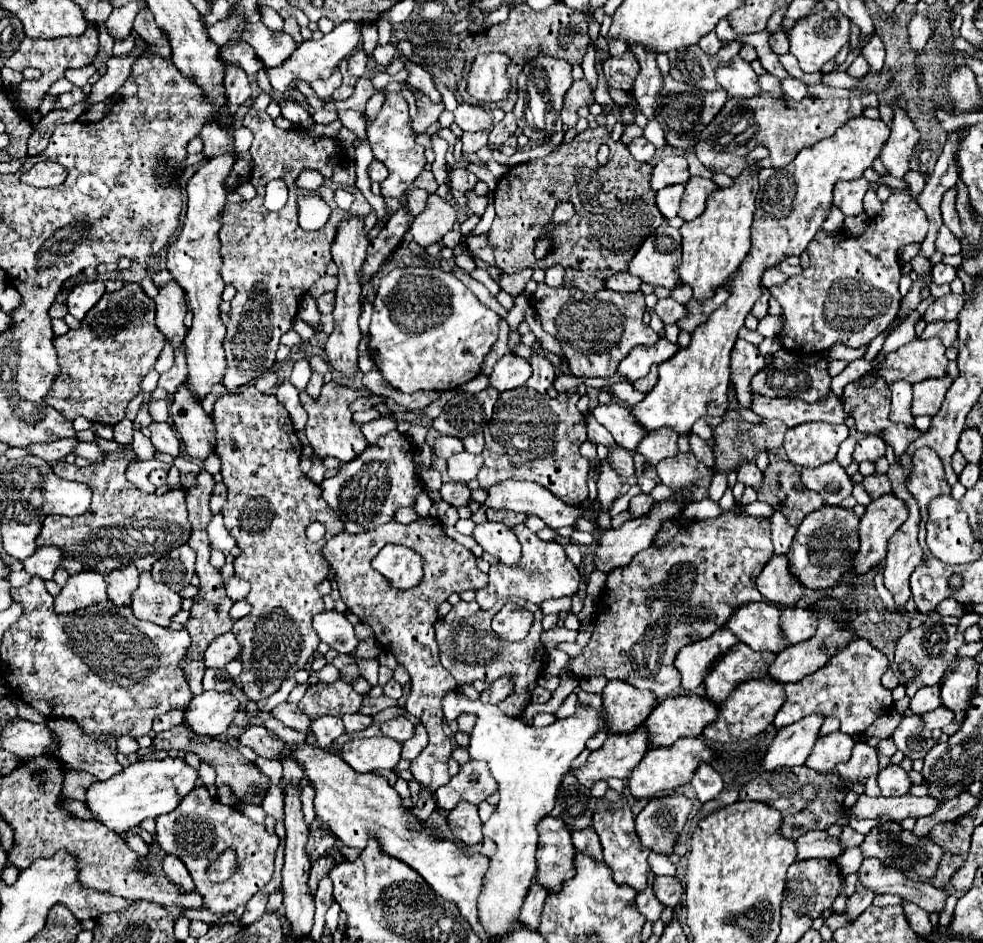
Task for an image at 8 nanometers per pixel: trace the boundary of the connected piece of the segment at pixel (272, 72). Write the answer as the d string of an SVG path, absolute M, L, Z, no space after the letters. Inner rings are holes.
M344 21L340 25L336 25L328 35L324 35L322 39L314 41L304 41L296 51L294 55L290 57L290 61L284 61L282 65L274 67L274 69L268 69L268 77L270 77L270 83L276 91L280 91L282 95L290 95L290 91L294 89L294 79L304 79L306 83L312 83L316 79L328 79L332 75L332 71L340 65L342 59L346 59L348 55L352 55L352 51L356 49L358 41L360 41L360 27L358 23L354 21Z

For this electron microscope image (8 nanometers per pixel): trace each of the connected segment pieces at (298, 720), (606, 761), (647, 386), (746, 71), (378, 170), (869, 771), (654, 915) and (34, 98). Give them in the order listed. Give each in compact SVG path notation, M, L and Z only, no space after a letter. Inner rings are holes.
M284 701L282 705L272 709L272 715L276 719L280 719L284 725L288 725L290 729L294 729L294 731L302 731L302 733L310 731L310 725L312 725L310 717L302 715L302 711L296 705L290 705L290 703Z
M638 725L632 733L624 735L610 733L606 743L598 751L590 753L586 765L576 771L576 777L586 787L592 787L592 783L608 777L626 779L642 761L648 749L650 741L644 725Z
M652 365L650 373L648 373L646 377L642 377L642 379L634 381L632 385L634 385L634 389L638 389L638 391L642 391L642 393L648 393L648 391L656 385L656 381L658 381L658 365Z
M734 57L730 65L716 69L716 81L734 99L750 99L760 93L758 75L750 67L750 63L740 57Z
M374 159L374 161L370 163L370 167L368 167L368 175L370 175L372 181L382 183L382 181L388 177L388 169L386 169L378 159Z
M858 741L854 745L852 757L846 763L836 767L838 775L850 783L864 783L868 777L878 773L878 755L876 749L870 747L866 741Z
M650 873L650 877L648 877L648 889L644 889L642 893L636 893L636 905L638 905L638 911L648 921L658 921L664 907L662 907L662 903L656 899L656 895L652 891L652 879L654 879L654 873Z
M88 21L88 29L84 31L82 37L56 37L56 39L24 39L18 47L16 53L12 53L10 57L2 59L2 67L14 67L14 69L24 69L24 67L38 67L42 69L42 87L38 87L36 93L24 93L22 97L22 103L26 103L30 109L38 109L40 103L42 103L42 95L50 89L50 85L64 77L64 73L68 69L76 69L76 67L84 67L84 65L90 65L94 63L94 57L98 53L98 27L94 23Z

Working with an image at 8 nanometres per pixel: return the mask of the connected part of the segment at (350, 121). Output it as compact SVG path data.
M343 110L338 111L340 121L344 123L344 127L352 129L358 135L358 141L362 141L366 137L366 117L362 111Z

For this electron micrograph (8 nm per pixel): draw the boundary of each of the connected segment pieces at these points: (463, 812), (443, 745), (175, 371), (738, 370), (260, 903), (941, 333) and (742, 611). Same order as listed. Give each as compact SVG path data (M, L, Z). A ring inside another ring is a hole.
M462 801L448 813L448 823L454 831L454 837L464 843L482 841L482 821L478 817L478 807Z
M432 517L416 519L408 525L400 525L390 521L378 529L350 535L346 531L334 535L324 547L322 555L330 563L330 569L336 573L336 583L342 601L348 609L358 615L364 623L368 623L376 631L376 641L384 651L392 653L396 661L408 671L412 679L412 689L406 701L406 711L422 721L430 735L428 747L416 757L410 765L414 779L426 787L428 791L436 791L438 787L450 781L448 759L452 753L450 737L442 731L442 697L450 693L450 689L458 687L454 677L442 667L440 651L434 637L434 623L438 621L438 605L444 603L452 593L462 593L466 589L482 589L488 585L488 575L482 573L476 565L476 557L470 549L450 539L442 523ZM386 543L398 543L414 549L422 555L424 577L414 589L394 589L386 577L382 577L374 567L372 559Z
M178 349L172 369L160 375L158 387L166 389L168 395L172 395L172 393L176 391L176 387L178 387L182 381L186 381L186 357L184 357L184 349Z
M740 339L736 341L732 349L732 359L730 359L730 379L736 387L738 401L742 407L750 405L750 381L758 371L764 369L764 365L766 365L766 359L758 353L756 345Z
M270 881L268 885L264 886L248 903L246 903L246 911L244 911L244 915L240 917L240 923L244 923L244 925L250 925L250 923L254 923L254 921L258 921L262 915L264 915L264 907L266 907L266 901L270 896L270 893L274 891L278 887L278 883L274 883L274 881Z
M938 321L938 323L928 323L924 333L920 335L922 339L932 339L938 337L946 347L954 347L958 339L958 321Z
M768 601L738 605L726 627L754 651L782 651L788 643L782 639L780 609Z

